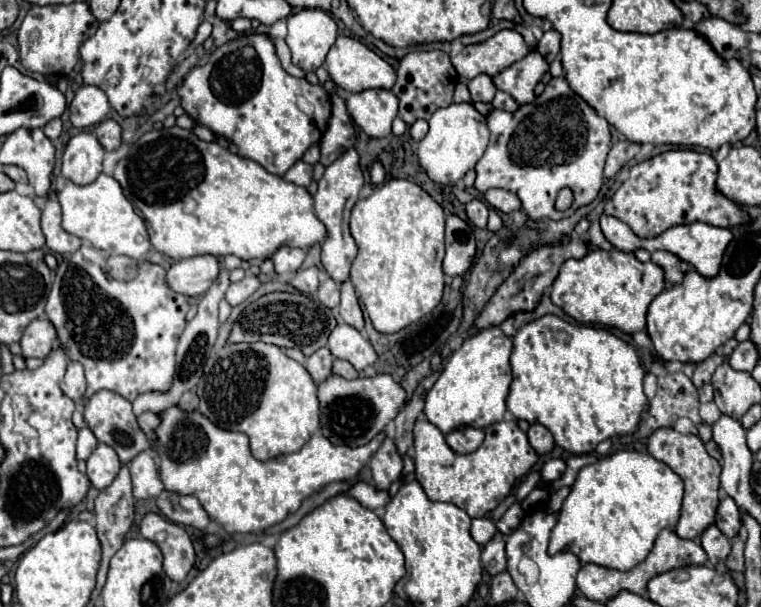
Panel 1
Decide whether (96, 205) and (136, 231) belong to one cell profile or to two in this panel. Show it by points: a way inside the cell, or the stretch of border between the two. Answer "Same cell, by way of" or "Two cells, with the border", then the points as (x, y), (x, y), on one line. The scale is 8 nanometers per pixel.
Same cell, by way of (113, 225)

